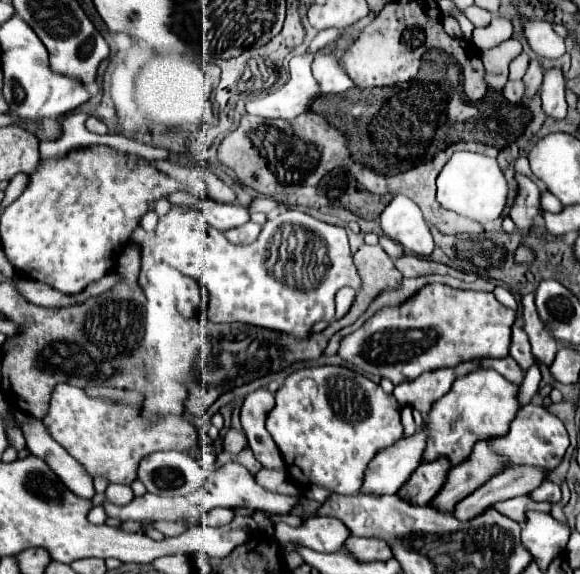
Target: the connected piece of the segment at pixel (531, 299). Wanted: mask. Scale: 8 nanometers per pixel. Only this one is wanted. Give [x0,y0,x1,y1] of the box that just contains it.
[523,295,559,365]

